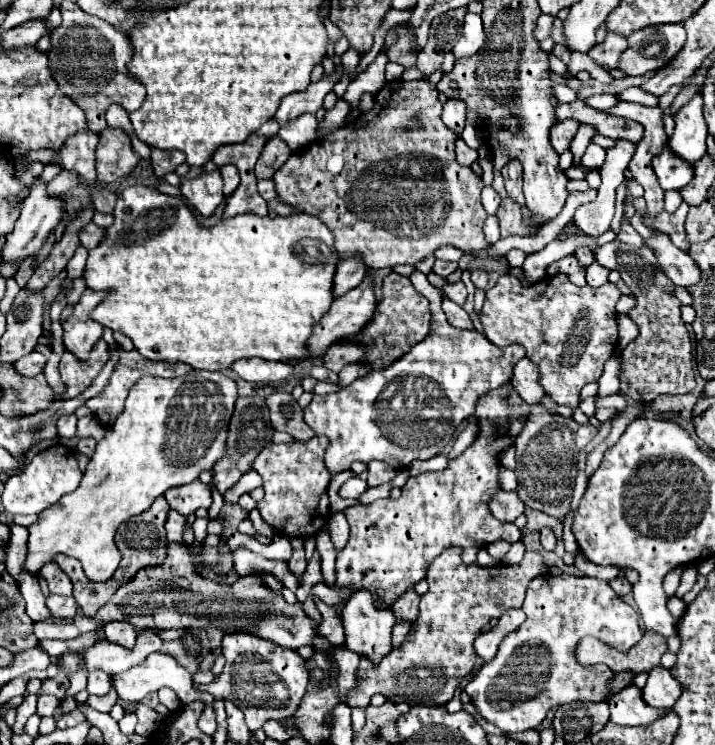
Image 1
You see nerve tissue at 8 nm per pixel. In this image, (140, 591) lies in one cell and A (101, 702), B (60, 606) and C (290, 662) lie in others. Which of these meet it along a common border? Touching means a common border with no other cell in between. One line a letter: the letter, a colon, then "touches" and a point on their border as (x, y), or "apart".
A: apart
B: touches (63, 618)
C: touches (262, 638)

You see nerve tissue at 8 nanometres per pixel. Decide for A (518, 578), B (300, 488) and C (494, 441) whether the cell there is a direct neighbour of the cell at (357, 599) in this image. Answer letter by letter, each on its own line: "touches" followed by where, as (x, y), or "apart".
A: touches (373, 659)
B: apart
C: touches (373, 594)

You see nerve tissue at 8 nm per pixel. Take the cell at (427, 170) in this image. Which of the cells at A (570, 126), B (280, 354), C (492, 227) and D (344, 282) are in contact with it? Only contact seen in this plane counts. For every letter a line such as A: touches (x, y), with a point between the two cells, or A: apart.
A: apart
B: touches (327, 226)
C: touches (484, 232)
D: touches (357, 254)

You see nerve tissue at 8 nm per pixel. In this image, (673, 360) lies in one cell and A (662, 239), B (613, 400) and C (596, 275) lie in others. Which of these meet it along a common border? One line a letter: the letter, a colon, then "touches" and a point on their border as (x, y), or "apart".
A: touches (658, 263)
B: touches (624, 396)
C: touches (601, 264)

